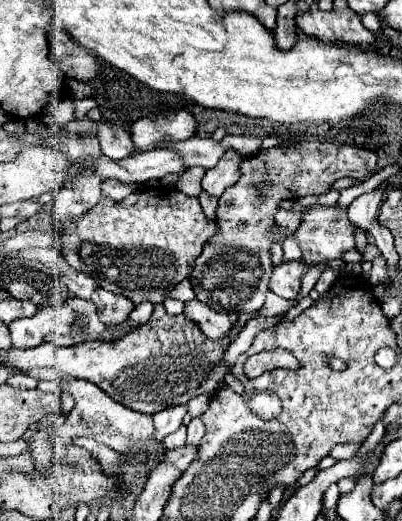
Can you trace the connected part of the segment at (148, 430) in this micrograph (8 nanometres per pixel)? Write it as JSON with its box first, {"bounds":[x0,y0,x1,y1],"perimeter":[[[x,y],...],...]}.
{"bounds":[25,368,155,452],"perimeter":[[[33,368],[33,372],[25,372],[25,374],[33,376],[37,380],[53,380],[53,382],[57,382],[57,386],[61,390],[65,390],[65,392],[69,392],[73,396],[75,410],[71,410],[65,416],[65,422],[57,428],[59,436],[65,438],[65,440],[85,436],[85,438],[93,438],[93,440],[97,440],[97,442],[101,442],[101,444],[105,444],[105,446],[109,446],[109,448],[113,448],[117,452],[129,452],[133,442],[143,442],[147,438],[153,438],[153,434],[155,434],[153,420],[151,420],[149,414],[133,412],[131,408],[121,406],[119,402],[109,398],[101,388],[97,388],[89,380],[65,376],[65,374],[57,372],[57,368]]]}

